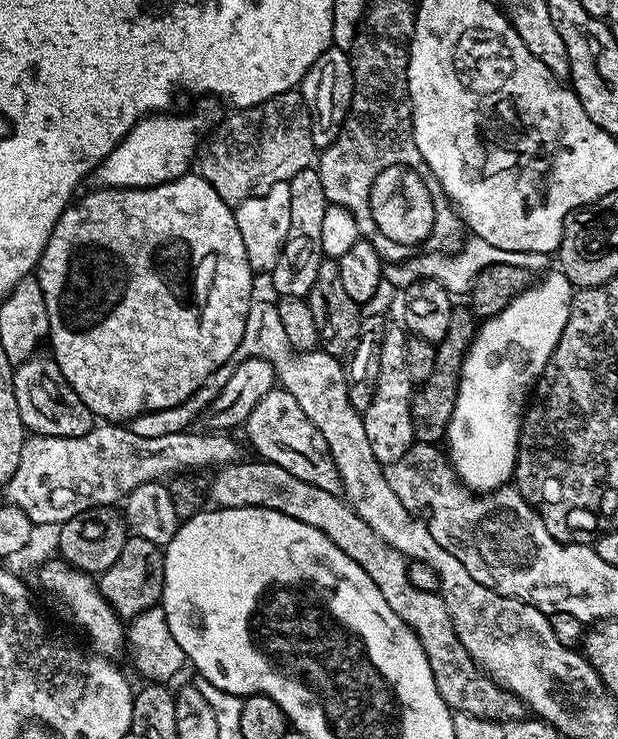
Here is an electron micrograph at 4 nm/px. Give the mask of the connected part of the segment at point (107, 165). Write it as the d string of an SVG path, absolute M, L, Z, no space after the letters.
M149 114L137 120L126 138L96 169L95 179L100 179L105 188L153 188L185 175L197 159L204 120L200 116L168 115L172 114Z

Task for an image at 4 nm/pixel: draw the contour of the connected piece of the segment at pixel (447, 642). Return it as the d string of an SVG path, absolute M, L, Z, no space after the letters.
M244 463L221 467L215 473L217 476L210 480L210 500L215 507L269 508L322 530L322 534L326 534L338 550L345 552L350 559L358 562L358 566L362 566L362 570L366 570L366 574L370 574L374 586L382 590L382 598L386 598L390 610L394 610L394 614L402 618L402 622L406 622L406 626L410 626L420 639L438 686L438 694L442 694L453 713L465 712L471 716L483 716L486 720L519 720L525 715L523 702L501 687L464 649L452 625L450 610L446 610L446 602L439 591L416 589L408 576L410 564L406 557L382 542L382 538L378 538L378 534L374 534L374 530L358 518L351 504L335 492L327 492L310 482L302 482L302 478L294 478L294 474L282 470L282 466L277 464Z

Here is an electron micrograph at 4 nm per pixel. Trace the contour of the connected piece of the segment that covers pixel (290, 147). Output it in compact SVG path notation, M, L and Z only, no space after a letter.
M293 90L274 94L274 98L266 102L249 108L232 110L229 113L229 116L217 126L216 133L213 134L212 141L208 144L208 149L206 149L206 144L198 160L199 175L204 176L206 182L214 186L214 190L218 190L218 198L222 198L222 202L233 206L241 204L246 202L246 198L266 194L270 186L283 180L292 180L294 174L313 167L318 150L314 146L312 137L312 110L305 93L303 96L300 90Z

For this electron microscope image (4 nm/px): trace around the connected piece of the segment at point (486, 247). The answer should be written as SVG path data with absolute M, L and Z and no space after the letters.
M472 236L455 252L424 252L408 261L385 265L383 279L398 290L406 290L414 281L420 279L432 279L438 281L453 296L459 296L459 294L467 295L478 273L491 265L518 265L531 272L542 272L551 265L550 260L551 257L544 252L502 250L498 246L491 245L490 242Z

